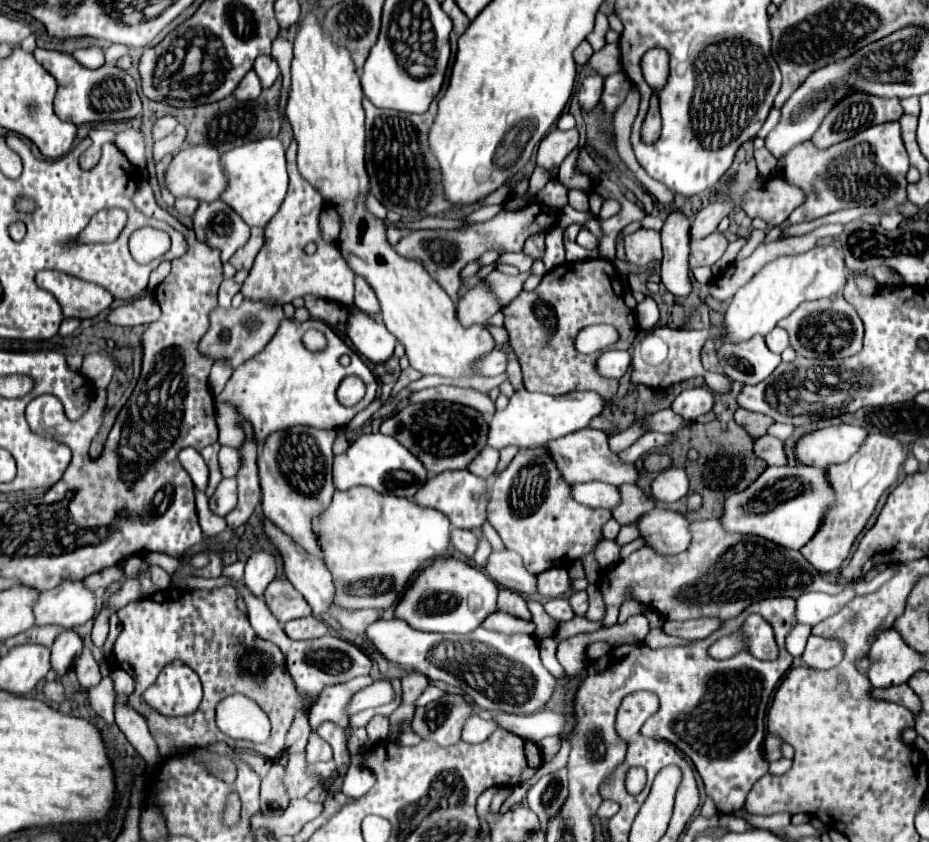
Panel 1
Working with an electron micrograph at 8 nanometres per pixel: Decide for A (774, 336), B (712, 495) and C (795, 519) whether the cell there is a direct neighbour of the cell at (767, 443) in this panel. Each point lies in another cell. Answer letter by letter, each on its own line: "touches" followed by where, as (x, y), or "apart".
A: apart
B: touches (757, 455)
C: touches (776, 465)

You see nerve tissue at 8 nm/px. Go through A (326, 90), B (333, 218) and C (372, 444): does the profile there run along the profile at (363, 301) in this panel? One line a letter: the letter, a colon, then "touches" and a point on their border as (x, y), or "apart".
A: touches (372, 289)
B: apart
C: apart

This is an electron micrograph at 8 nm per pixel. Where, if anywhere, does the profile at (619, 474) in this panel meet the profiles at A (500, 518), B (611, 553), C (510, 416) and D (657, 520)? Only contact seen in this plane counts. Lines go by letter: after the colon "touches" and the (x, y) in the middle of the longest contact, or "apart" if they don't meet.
A: touches (557, 465)
B: apart
C: touches (568, 434)
D: apart

